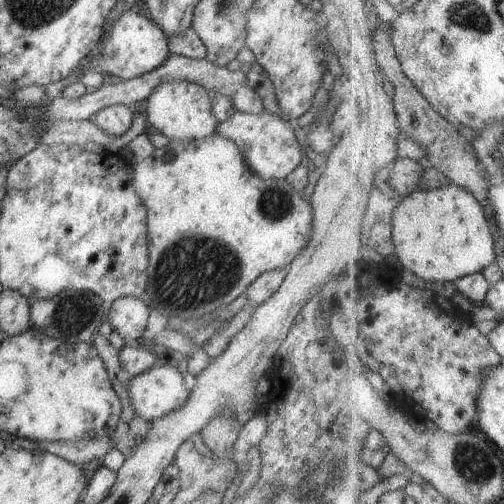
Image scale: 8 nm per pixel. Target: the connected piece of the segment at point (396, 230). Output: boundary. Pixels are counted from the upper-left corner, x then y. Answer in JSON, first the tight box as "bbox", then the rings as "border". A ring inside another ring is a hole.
{"bbox":[392,182,496,285],"border":[[[453,182],[431,191],[417,190],[405,197],[393,213],[392,235],[400,268],[410,270],[427,285],[439,281],[453,283],[473,273],[482,272],[484,267],[496,260],[496,240],[484,206],[471,191]]]}

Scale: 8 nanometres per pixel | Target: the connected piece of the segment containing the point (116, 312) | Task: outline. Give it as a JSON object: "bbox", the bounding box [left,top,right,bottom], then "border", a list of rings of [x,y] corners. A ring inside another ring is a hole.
{"bbox":[106,296,150,340],"border":[[[124,296],[106,305],[107,322],[121,338],[141,340],[149,312],[147,308],[150,308],[143,304],[143,300],[141,297]]]}

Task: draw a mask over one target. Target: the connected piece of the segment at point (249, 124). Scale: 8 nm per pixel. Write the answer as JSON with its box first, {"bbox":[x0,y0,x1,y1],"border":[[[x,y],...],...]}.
{"bbox":[214,111,305,179],"border":[[[235,111],[227,120],[217,123],[214,132],[232,140],[242,152],[246,165],[262,179],[285,179],[301,162],[305,161],[301,147],[293,134],[294,122],[264,111],[240,113]]]}

